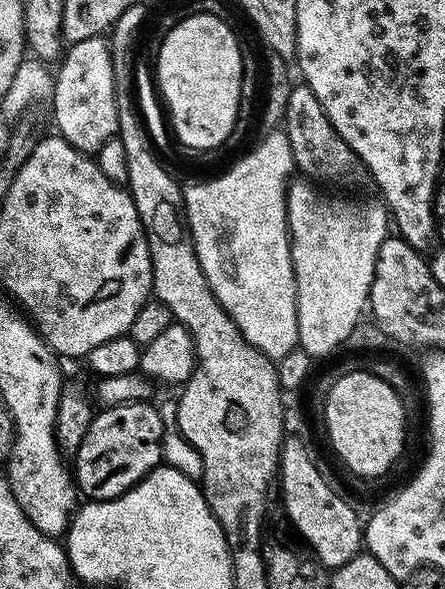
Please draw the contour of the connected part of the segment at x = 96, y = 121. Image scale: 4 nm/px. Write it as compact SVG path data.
M94 36L85 42L70 45L59 66L59 72L54 73L53 95L58 135L70 142L78 152L99 153L110 139L117 136L119 130L115 75L108 41L103 36Z

